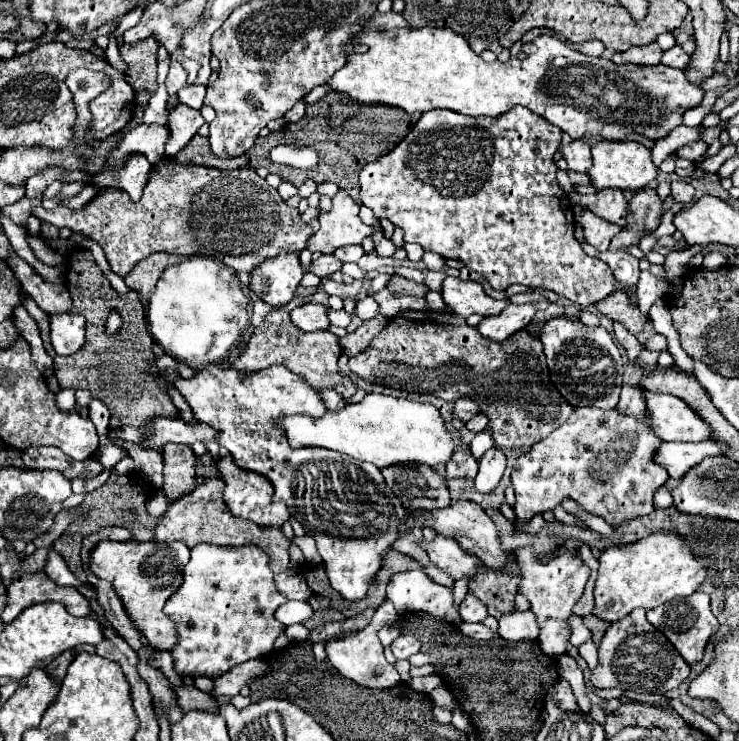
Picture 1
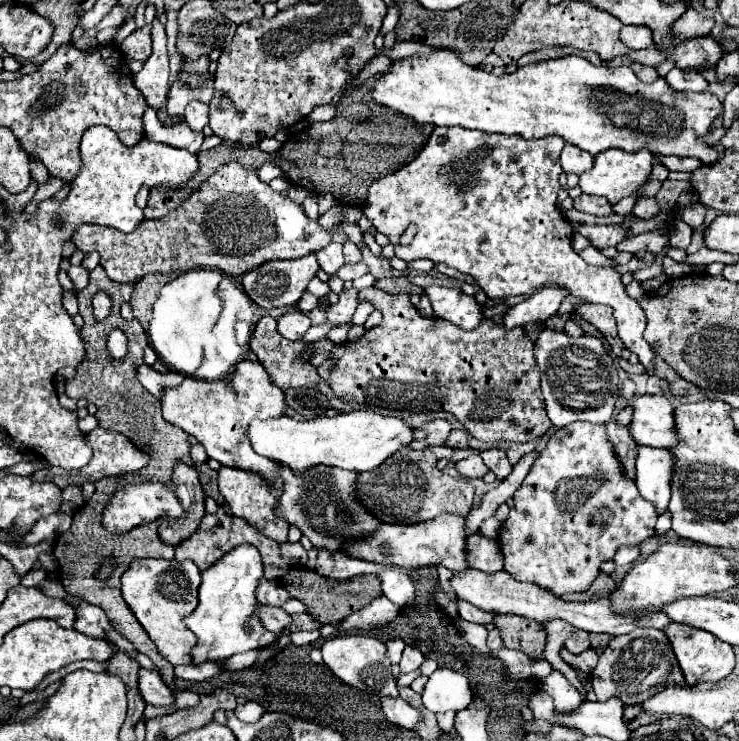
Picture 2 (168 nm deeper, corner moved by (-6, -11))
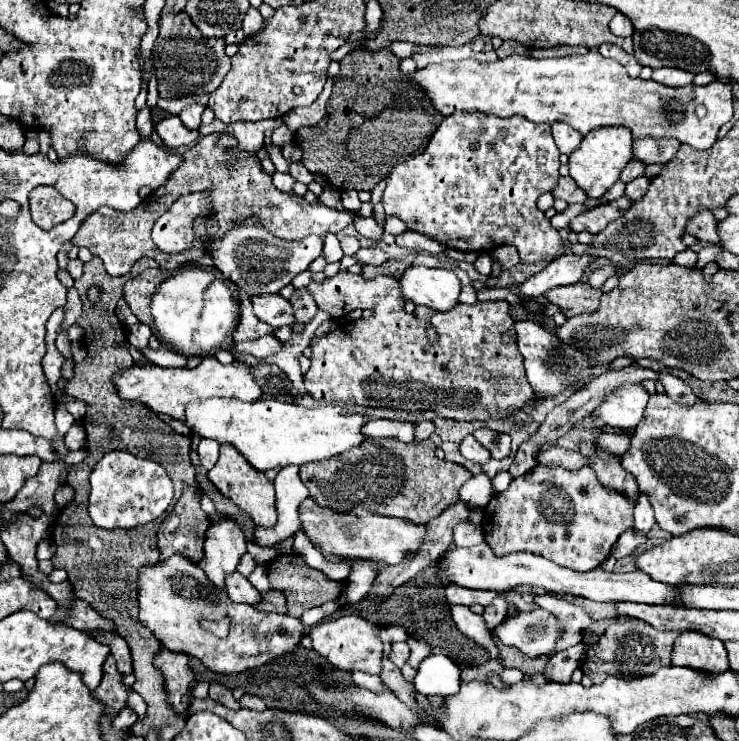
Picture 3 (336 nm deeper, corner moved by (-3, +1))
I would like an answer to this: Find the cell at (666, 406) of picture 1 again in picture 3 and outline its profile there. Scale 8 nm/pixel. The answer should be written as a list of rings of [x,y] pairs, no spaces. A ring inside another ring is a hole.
[[[623,384],[593,410],[595,428],[635,428],[645,414],[649,392],[641,384]]]

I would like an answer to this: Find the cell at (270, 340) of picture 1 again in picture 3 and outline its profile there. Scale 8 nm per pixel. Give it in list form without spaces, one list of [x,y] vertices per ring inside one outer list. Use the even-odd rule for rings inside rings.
[[[239,290],[239,304],[241,304],[241,312],[239,312],[239,324],[233,332],[233,340],[255,340],[259,336],[273,334],[273,328],[269,324],[255,318],[251,300],[241,290]]]

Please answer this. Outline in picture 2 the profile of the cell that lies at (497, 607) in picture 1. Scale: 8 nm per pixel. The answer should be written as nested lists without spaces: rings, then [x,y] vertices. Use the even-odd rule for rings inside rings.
[[[498,614],[494,618],[494,626],[500,630],[506,648],[522,650],[530,658],[542,658],[540,656],[544,648],[542,624],[516,614]]]

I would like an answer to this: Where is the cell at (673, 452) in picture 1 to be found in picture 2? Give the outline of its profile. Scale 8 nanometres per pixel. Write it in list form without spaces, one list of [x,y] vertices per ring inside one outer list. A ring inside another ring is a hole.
[[[640,446],[636,458],[636,486],[640,494],[654,502],[658,512],[668,508],[672,496],[672,472],[676,470],[676,456],[670,450]]]

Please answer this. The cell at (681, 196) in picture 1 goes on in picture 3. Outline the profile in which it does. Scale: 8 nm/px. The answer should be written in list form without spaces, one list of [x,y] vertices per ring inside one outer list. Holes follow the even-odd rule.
[[[699,212],[689,220],[687,232],[695,234],[699,240],[707,240],[711,244],[721,246],[721,238],[717,238],[717,222],[711,212]]]

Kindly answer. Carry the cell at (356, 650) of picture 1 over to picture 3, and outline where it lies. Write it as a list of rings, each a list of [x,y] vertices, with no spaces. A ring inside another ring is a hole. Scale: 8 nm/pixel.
[[[341,616],[337,620],[327,620],[309,630],[309,638],[313,642],[313,650],[327,658],[335,668],[353,672],[363,670],[369,674],[381,672],[381,648],[383,642],[379,638],[379,626],[359,618],[359,616]]]

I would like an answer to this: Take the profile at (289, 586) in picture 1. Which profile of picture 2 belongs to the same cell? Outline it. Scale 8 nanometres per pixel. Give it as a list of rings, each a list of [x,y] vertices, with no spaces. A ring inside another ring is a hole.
[[[264,578],[258,586],[258,598],[266,606],[282,606],[284,602],[290,600],[290,596],[286,594],[286,588],[280,582],[268,582]]]

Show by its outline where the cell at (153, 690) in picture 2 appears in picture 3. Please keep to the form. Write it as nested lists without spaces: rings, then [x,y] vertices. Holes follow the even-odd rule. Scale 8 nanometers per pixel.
[[[91,632],[91,636],[93,636],[97,642],[101,642],[101,644],[105,644],[105,646],[111,648],[111,656],[115,658],[117,668],[119,668],[121,674],[133,672],[129,646],[127,646],[127,642],[125,642],[121,636],[117,636],[115,632]]]

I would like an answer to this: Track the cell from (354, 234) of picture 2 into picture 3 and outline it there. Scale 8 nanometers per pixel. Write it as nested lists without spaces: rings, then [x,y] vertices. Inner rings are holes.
[[[326,187],[324,188],[319,200],[327,207],[332,208],[332,206],[336,206],[337,202],[340,200],[340,197],[341,193],[339,190]]]

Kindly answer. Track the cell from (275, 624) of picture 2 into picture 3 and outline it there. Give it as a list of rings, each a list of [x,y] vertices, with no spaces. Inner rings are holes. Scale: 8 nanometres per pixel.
[[[233,572],[233,576],[225,576],[225,590],[233,602],[245,602],[251,606],[259,602],[259,592],[239,572]]]

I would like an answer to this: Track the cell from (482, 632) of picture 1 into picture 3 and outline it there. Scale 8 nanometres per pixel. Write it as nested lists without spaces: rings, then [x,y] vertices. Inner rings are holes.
[[[497,596],[495,600],[493,600],[493,604],[489,604],[489,606],[485,606],[485,610],[483,610],[483,618],[485,618],[485,622],[487,622],[487,628],[493,628],[495,624],[499,624],[505,616],[507,616],[507,602],[505,602],[505,598],[503,596]]]

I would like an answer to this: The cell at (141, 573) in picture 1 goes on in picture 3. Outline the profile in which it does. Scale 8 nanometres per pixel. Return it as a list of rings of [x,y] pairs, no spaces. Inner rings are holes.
[[[171,556],[155,566],[145,566],[139,578],[139,620],[151,628],[157,640],[171,652],[183,652],[199,658],[217,674],[237,674],[249,668],[269,664],[293,652],[305,632],[299,618],[289,614],[259,612],[249,604],[235,604],[225,590],[217,588],[197,564],[183,556]],[[229,618],[229,636],[217,638],[201,626],[201,620]]]

